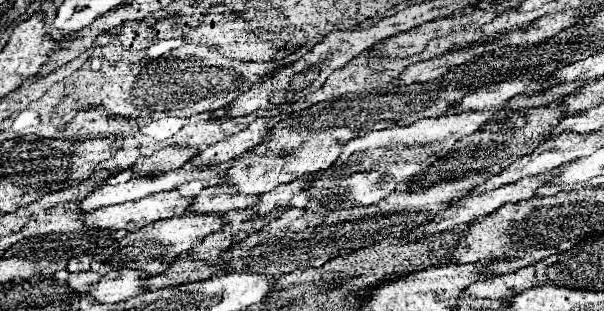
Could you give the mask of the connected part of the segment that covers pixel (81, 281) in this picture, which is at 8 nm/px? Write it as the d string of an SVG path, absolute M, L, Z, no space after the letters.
M93 261L91 269L87 272L80 273L69 273L67 278L67 283L82 295L87 295L90 290L87 290L88 286L97 283L102 277L103 266L95 261Z

